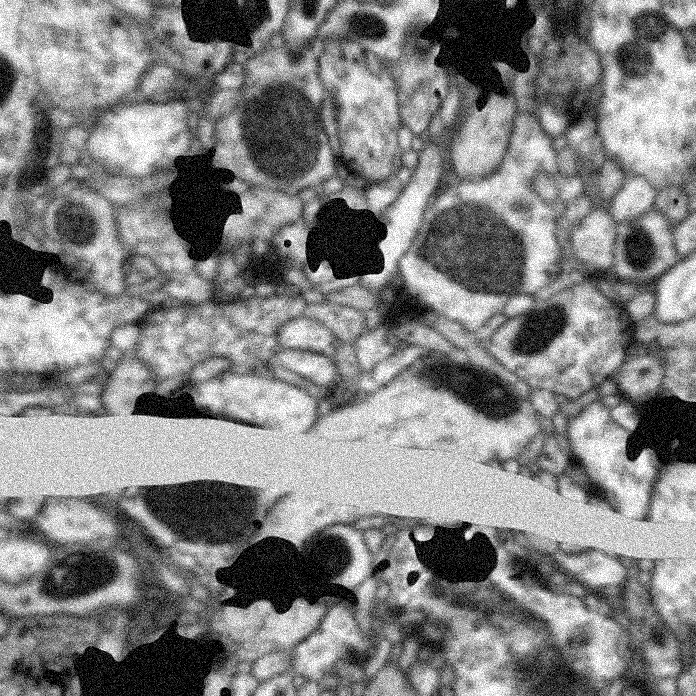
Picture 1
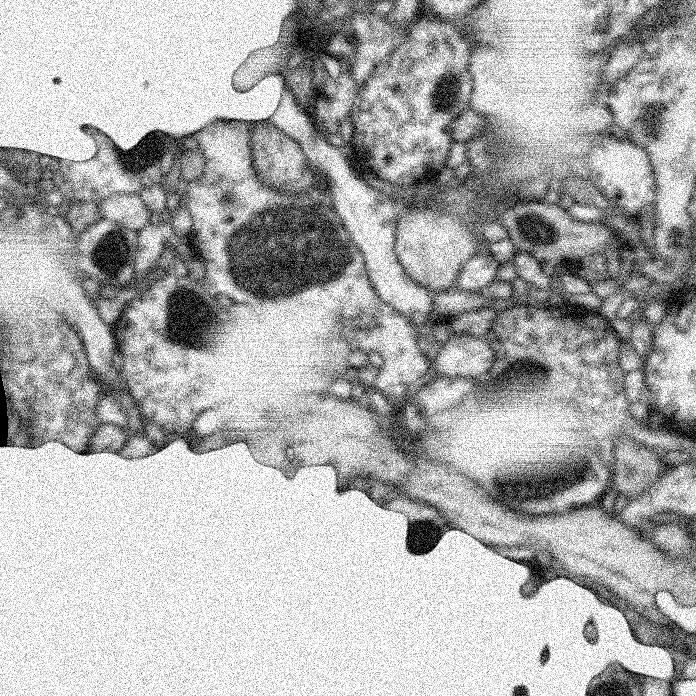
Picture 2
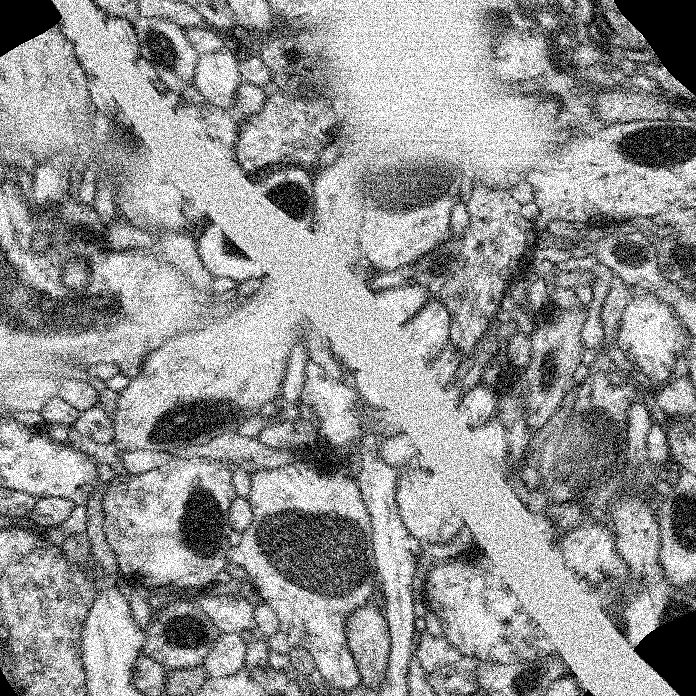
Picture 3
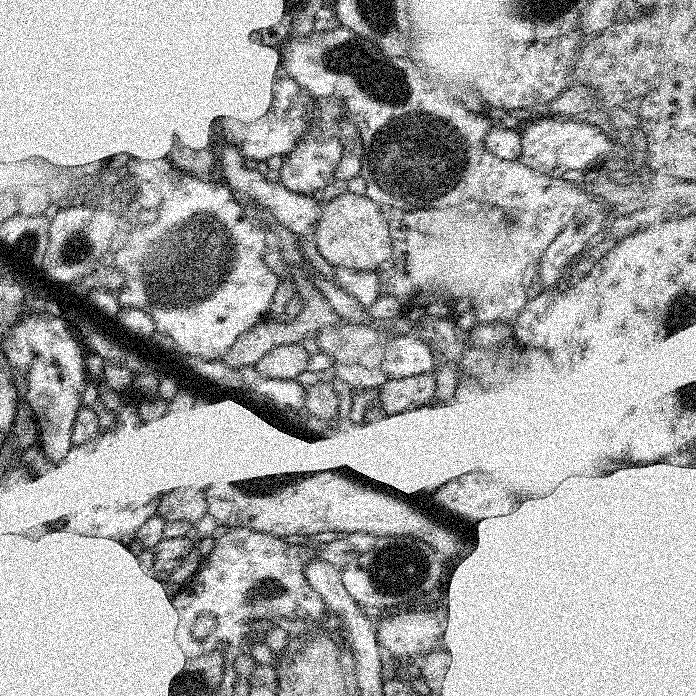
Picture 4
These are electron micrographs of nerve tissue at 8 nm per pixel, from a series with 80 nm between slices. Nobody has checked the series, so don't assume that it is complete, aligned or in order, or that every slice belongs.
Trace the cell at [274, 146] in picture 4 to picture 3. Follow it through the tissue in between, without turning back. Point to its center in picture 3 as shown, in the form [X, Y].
[450, 678]

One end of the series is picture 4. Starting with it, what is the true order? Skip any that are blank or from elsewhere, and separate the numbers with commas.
4, 1, 3, 2

